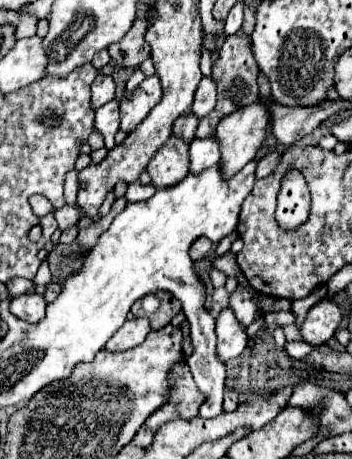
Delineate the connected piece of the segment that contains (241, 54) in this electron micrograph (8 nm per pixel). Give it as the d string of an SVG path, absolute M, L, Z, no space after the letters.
M242 31L236 33L236 35L230 35L224 41L224 45L222 45L222 49L218 53L218 59L216 59L216 63L212 67L212 79L214 79L214 83L218 87L218 101L216 101L216 107L200 121L200 125L196 129L196 137L212 135L216 131L216 125L220 123L222 117L230 115L238 107L246 107L246 105L250 105L250 103L260 99L258 85L256 85L256 75L258 75L258 65L254 61L248 37Z

